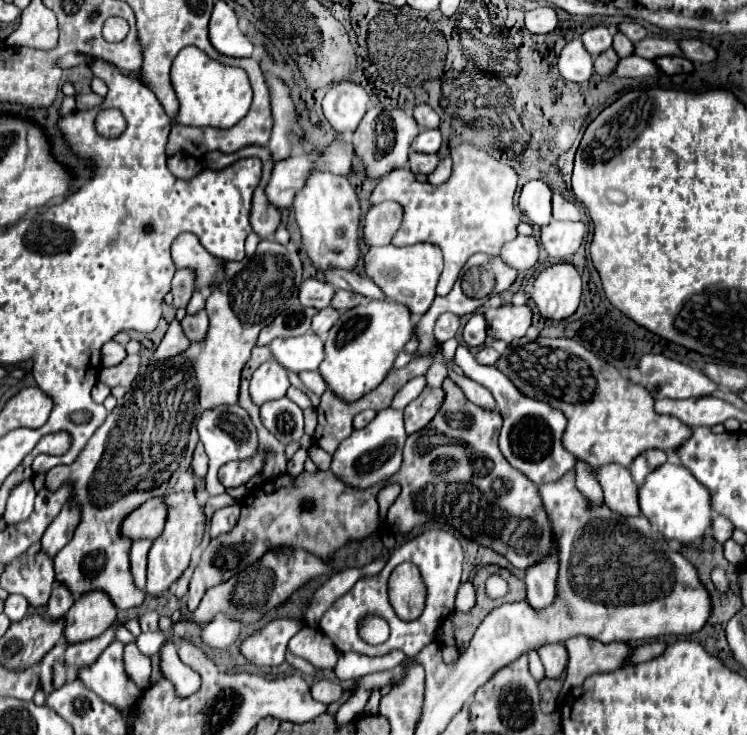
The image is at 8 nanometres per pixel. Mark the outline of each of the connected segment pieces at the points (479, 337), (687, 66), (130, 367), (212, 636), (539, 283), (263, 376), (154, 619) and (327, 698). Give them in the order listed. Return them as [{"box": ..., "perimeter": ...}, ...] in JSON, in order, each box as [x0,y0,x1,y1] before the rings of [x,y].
[{"box":[464,313,486,347],"perimeter":[[[474,313],[464,327],[464,343],[468,347],[480,347],[486,341],[486,319],[482,313]]]},{"box":[654,55,692,75],"perimeter":[[[672,55],[672,57],[660,57],[654,59],[656,67],[666,73],[666,75],[676,75],[676,73],[692,73],[692,63],[680,55]]]},{"box":[98,355,140,387],"perimeter":[[[128,355],[120,365],[102,369],[100,375],[98,375],[98,379],[100,379],[102,383],[106,383],[108,387],[114,387],[114,385],[130,387],[132,381],[134,381],[136,375],[138,375],[138,367],[140,367],[140,357],[138,357],[138,355]]]},{"box":[202,613,240,649],"perimeter":[[[224,613],[216,615],[214,621],[210,621],[208,627],[202,631],[202,639],[212,649],[226,649],[240,637],[240,621],[226,617]]]},{"box":[532,263,582,321],"perimeter":[[[556,263],[546,267],[534,281],[532,299],[544,319],[562,321],[576,313],[582,295],[582,279],[574,265]]]},{"box":[250,357,290,405],"perimeter":[[[270,357],[254,371],[250,381],[250,395],[252,395],[252,401],[260,405],[268,399],[284,397],[288,387],[290,387],[288,369],[282,367],[274,357]]]},{"box":[138,611,158,631],"perimeter":[[[148,611],[140,615],[138,621],[140,621],[142,631],[158,631],[158,613],[156,611]]]},{"box":[312,677,344,703],"perimeter":[[[320,677],[312,683],[312,697],[324,703],[336,703],[342,697],[344,689],[330,677]]]}]

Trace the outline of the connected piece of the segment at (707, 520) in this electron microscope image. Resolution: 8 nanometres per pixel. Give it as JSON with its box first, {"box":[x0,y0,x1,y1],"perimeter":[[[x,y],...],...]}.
{"box":[638,463,712,545],"perimeter":[[[664,463],[648,475],[644,487],[638,491],[640,495],[640,509],[642,515],[648,517],[648,521],[668,539],[668,541],[678,541],[682,545],[690,545],[694,541],[700,541],[704,533],[712,525],[712,499],[710,491],[698,483],[692,473],[682,467],[682,465],[672,465]]]}

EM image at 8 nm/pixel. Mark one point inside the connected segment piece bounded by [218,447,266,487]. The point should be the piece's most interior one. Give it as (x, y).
(234, 473)

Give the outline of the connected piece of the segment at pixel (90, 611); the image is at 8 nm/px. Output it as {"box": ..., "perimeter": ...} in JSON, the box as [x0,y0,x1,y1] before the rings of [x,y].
{"box":[64,591,118,645],"perimeter":[[[92,591],[92,595],[78,599],[64,615],[64,641],[72,645],[100,637],[116,623],[116,615],[118,611],[112,607],[112,603],[108,603],[108,595]]]}

